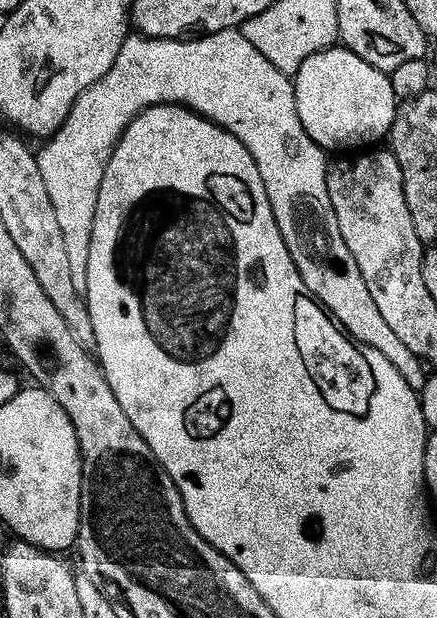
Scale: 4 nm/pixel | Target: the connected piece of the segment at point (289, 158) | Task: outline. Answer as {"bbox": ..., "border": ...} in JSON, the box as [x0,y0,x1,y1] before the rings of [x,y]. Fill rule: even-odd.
{"bbox":[35,28,415,365],"border":[[[234,28],[215,34],[202,34],[189,40],[148,39],[138,33],[128,34],[109,73],[105,73],[105,77],[101,77],[80,93],[65,121],[44,142],[47,144],[41,149],[38,148],[35,160],[41,169],[45,189],[49,192],[49,201],[53,201],[53,209],[57,209],[57,222],[61,224],[61,234],[69,256],[69,277],[73,277],[73,286],[82,292],[87,290],[91,226],[93,213],[97,209],[97,189],[101,185],[105,165],[131,118],[158,103],[176,103],[188,107],[191,111],[213,120],[227,132],[233,133],[245,145],[257,164],[258,173],[261,174],[269,205],[273,209],[273,217],[277,221],[277,229],[308,291],[336,320],[352,319],[351,324],[345,327],[345,331],[355,342],[364,343],[385,353],[385,357],[389,357],[389,361],[397,365],[414,364],[415,355],[409,353],[409,349],[405,349],[405,345],[397,338],[397,333],[389,329],[385,317],[377,313],[377,304],[369,294],[365,277],[361,277],[361,269],[357,269],[353,253],[349,253],[345,241],[341,241],[341,233],[337,229],[337,215],[329,200],[327,185],[329,165],[327,160],[325,161],[326,154],[324,148],[316,145],[308,137],[304,126],[301,125],[296,109],[294,82],[290,76],[281,73],[275,65],[262,57],[261,53],[246,41],[243,33]]]}

